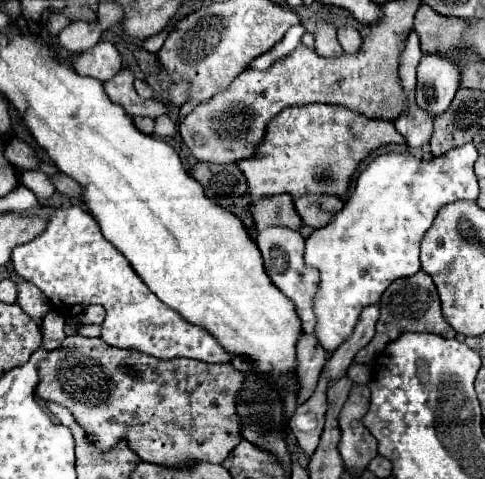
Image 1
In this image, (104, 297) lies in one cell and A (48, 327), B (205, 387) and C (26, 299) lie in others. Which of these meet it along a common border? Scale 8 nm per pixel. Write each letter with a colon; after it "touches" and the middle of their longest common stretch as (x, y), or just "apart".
A: touches (60, 313)
B: touches (160, 358)
C: touches (33, 285)

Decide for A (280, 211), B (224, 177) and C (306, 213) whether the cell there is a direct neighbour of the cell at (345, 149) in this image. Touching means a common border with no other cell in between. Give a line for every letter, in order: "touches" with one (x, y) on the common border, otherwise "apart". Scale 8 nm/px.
A: touches (274, 195)
B: touches (244, 177)
C: touches (320, 194)

